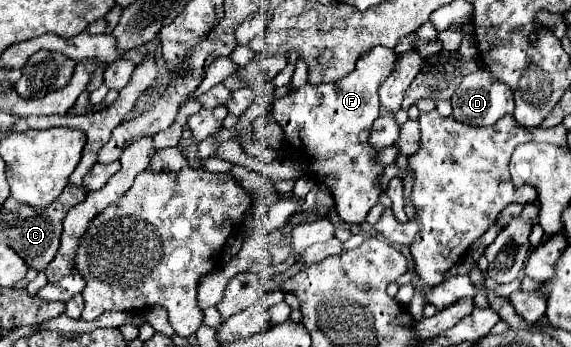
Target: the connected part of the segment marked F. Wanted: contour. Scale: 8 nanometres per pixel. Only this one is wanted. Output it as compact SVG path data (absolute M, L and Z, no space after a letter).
M374 47L344 79L322 85L306 83L274 101L274 119L284 129L290 153L312 181L330 187L336 213L350 225L364 223L368 211L378 203L382 193L376 185L382 167L376 165L378 151L368 143L368 135L380 113L378 87L392 73L394 63L396 55L392 49Z

